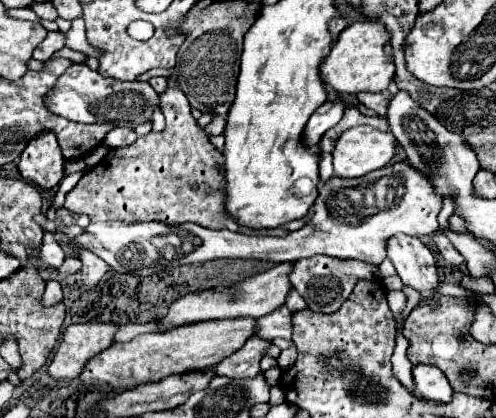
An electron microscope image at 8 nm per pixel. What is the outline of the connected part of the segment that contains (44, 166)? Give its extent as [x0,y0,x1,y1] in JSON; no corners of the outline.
[17,130,63,188]

